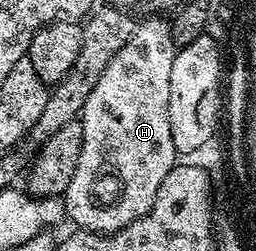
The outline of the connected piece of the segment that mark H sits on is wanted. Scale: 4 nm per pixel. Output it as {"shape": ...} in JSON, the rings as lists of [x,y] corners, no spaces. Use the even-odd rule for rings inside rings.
{"shape":[[[151,16],[140,21],[131,31],[131,38],[123,45],[121,52],[109,60],[105,72],[101,72],[101,80],[97,80],[93,92],[89,92],[89,100],[85,100],[85,108],[81,115],[83,139],[81,140],[81,160],[77,160],[77,172],[73,172],[73,180],[69,180],[69,188],[63,193],[63,208],[68,219],[72,218],[80,230],[90,230],[97,234],[114,234],[123,230],[133,220],[145,216],[169,172],[177,164],[177,155],[173,148],[173,132],[169,132],[169,72],[173,72],[175,59],[175,38],[171,35],[171,24],[166,17]]]}

